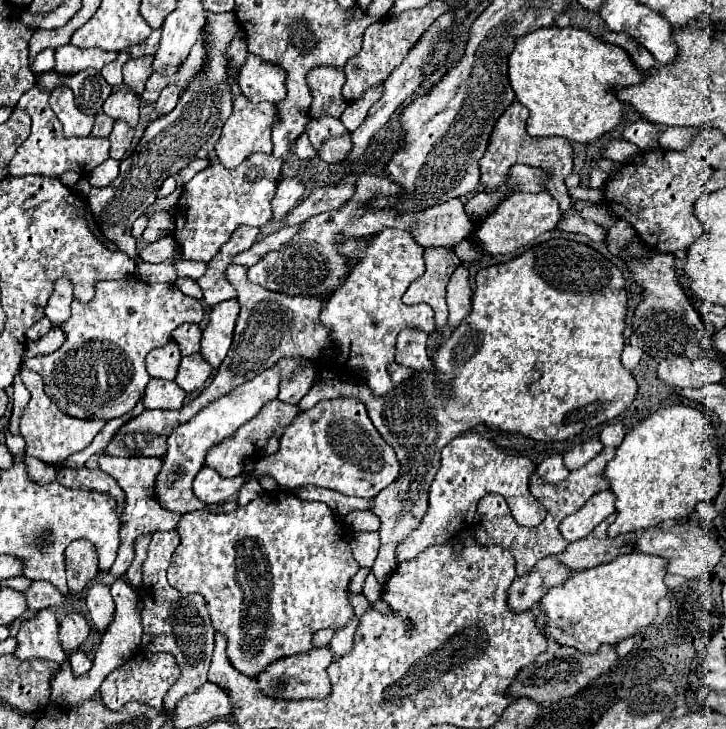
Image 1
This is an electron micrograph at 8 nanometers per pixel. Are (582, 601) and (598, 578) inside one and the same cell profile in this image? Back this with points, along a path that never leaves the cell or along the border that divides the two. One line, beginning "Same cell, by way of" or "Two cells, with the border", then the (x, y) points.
Same cell, by way of (588, 592)

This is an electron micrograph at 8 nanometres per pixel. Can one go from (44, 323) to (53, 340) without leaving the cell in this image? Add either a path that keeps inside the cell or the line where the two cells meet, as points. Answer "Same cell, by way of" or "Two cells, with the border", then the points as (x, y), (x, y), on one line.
Two cells, with the border (27, 341), (37, 342), (40, 338), (42, 338), (42, 336), (48, 334), (48, 332), (50, 332), (50, 330), (52, 330), (52, 328), (54, 327)

